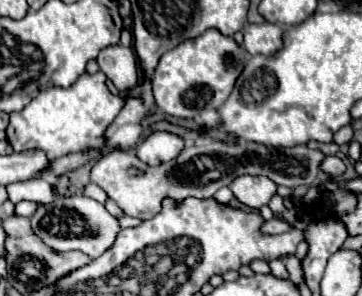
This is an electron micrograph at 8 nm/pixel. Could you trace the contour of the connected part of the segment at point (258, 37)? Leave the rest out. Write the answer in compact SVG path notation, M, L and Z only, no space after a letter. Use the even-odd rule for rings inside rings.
M262 22L262 24L248 24L244 30L244 48L250 54L276 54L282 50L282 34L284 30L276 24Z

